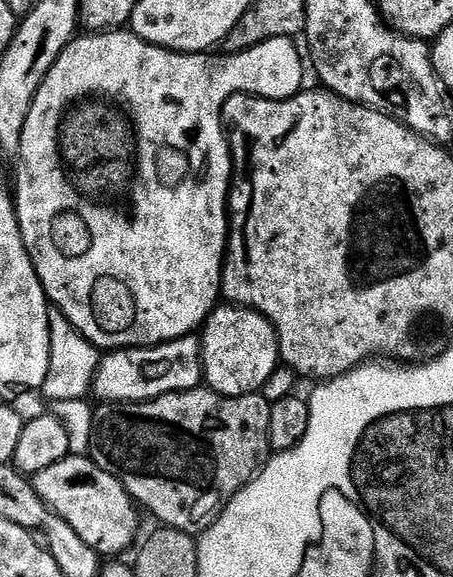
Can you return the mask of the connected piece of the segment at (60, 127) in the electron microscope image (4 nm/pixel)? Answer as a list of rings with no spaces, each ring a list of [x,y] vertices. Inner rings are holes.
[[[126,28],[107,30],[106,33],[87,33],[83,37],[75,37],[73,42],[69,42],[60,60],[52,64],[44,84],[40,84],[36,92],[36,100],[32,100],[28,120],[24,120],[24,136],[20,140],[18,154],[22,158],[22,170],[26,173],[26,186],[19,190],[17,187],[16,190],[20,232],[46,297],[56,307],[57,313],[59,310],[71,322],[68,322],[69,325],[91,345],[106,352],[158,346],[193,335],[220,302],[226,243],[231,237],[228,199],[232,177],[230,144],[222,124],[223,104],[233,94],[253,94],[255,98],[271,98],[277,102],[294,98],[304,89],[302,81],[306,78],[306,70],[308,74],[308,66],[299,43],[293,38],[264,40],[264,44],[256,44],[256,48],[248,48],[239,54],[179,54],[176,50],[165,50],[148,44]]]

